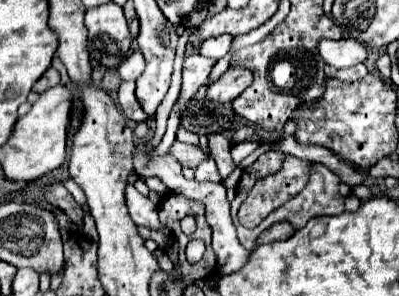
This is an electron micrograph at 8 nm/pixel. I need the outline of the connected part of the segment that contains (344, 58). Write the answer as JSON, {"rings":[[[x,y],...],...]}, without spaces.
{"rings":[[[321,39],[317,51],[325,61],[325,65],[335,69],[347,69],[367,59],[367,47],[355,39],[339,39],[339,41]]]}

